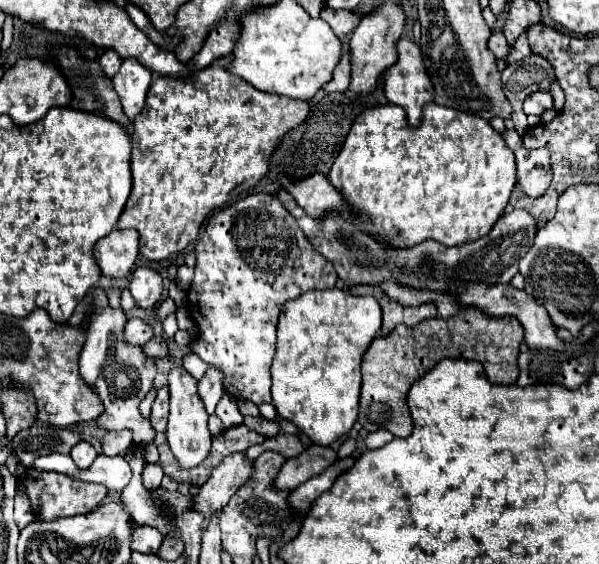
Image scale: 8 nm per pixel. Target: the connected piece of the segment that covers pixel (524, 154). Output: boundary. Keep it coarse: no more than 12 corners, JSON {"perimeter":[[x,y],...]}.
{"perimeter":[[516,130],[504,140],[516,156],[518,184],[538,198],[552,182],[550,154],[538,148],[538,158],[522,146]]}

